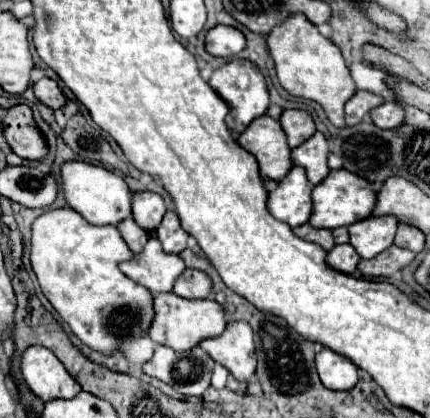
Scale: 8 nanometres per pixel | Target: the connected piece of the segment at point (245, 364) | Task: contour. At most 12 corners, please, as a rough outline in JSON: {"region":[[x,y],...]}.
{"region":[[227,323],[201,347],[237,381],[257,369],[253,329]]}

